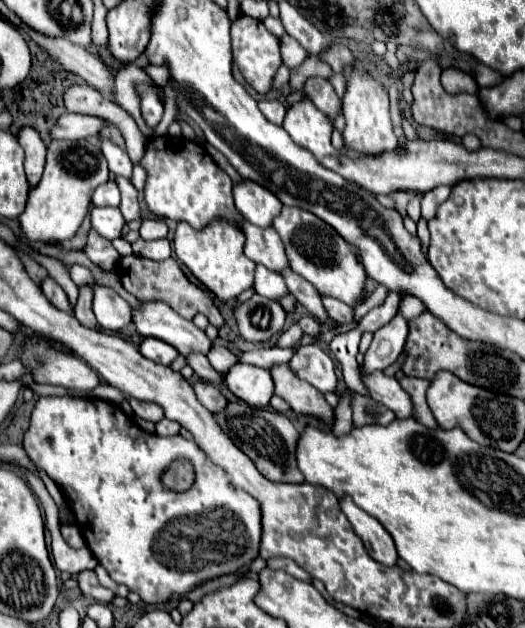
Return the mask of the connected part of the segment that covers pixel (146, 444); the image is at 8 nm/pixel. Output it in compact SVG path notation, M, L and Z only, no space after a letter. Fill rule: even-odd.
M72 395L40 397L24 439L24 449L32 463L64 493L86 545L98 563L116 583L138 593L144 603L168 603L172 595L184 595L208 579L236 573L244 565L250 565L260 553L260 503L246 491L234 487L230 475L222 471L222 467L214 465L194 439L184 439L180 433L160 437L156 433L142 431L118 405L98 397L80 399ZM176 459L190 461L194 467L194 483L182 493L172 491L162 483L164 471Z

